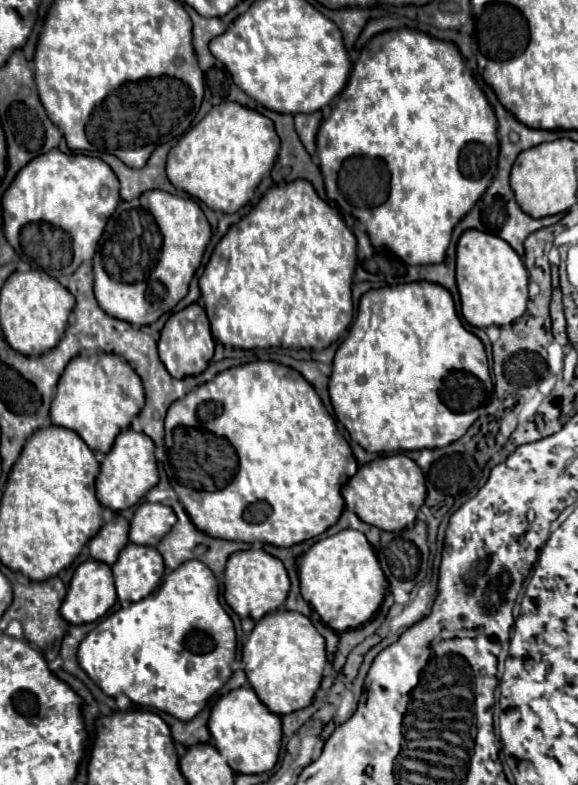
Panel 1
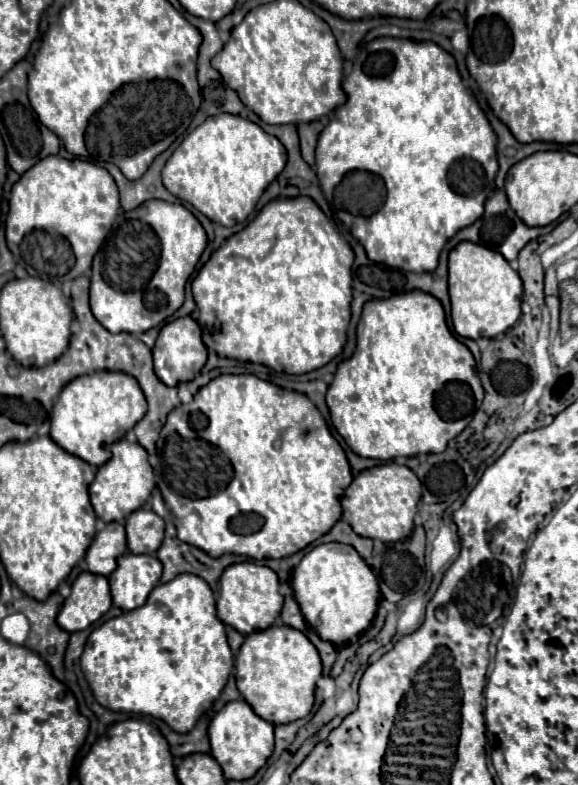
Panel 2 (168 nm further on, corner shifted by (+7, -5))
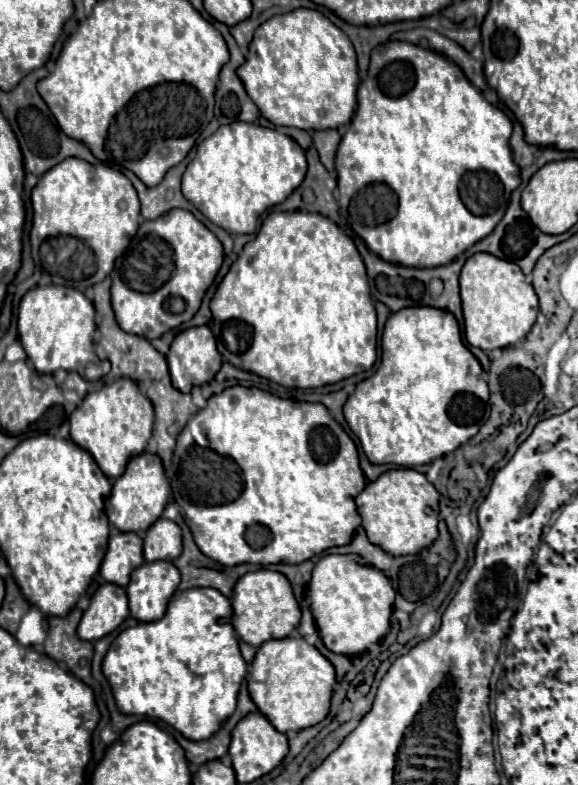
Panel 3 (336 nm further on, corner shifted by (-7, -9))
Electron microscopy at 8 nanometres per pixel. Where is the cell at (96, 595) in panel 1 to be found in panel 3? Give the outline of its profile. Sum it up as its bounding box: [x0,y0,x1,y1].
[78,584,128,640]

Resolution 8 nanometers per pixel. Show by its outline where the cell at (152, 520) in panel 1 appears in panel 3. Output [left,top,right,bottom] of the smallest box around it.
[144,518,182,562]

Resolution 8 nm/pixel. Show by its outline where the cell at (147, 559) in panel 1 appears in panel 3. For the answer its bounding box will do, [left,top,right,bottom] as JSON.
[126,562,180,622]

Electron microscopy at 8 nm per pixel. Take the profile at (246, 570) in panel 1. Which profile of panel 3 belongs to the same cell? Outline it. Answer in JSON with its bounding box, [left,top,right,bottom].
[232,570,300,648]

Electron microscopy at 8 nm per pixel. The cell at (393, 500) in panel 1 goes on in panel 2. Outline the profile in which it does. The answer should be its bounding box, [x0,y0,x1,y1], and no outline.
[342,462,420,542]

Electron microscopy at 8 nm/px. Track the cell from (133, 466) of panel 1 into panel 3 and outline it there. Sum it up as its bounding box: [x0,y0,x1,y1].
[106,454,170,532]

